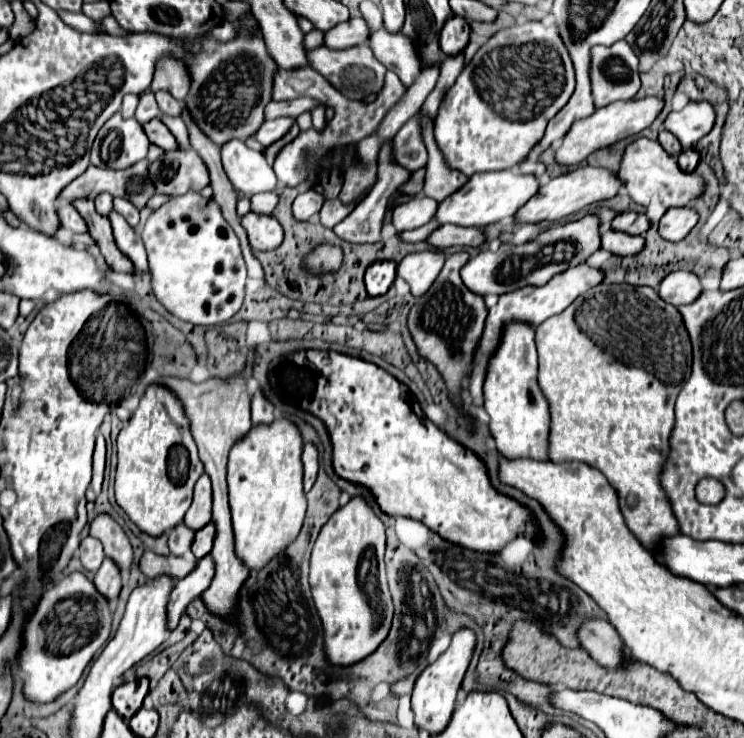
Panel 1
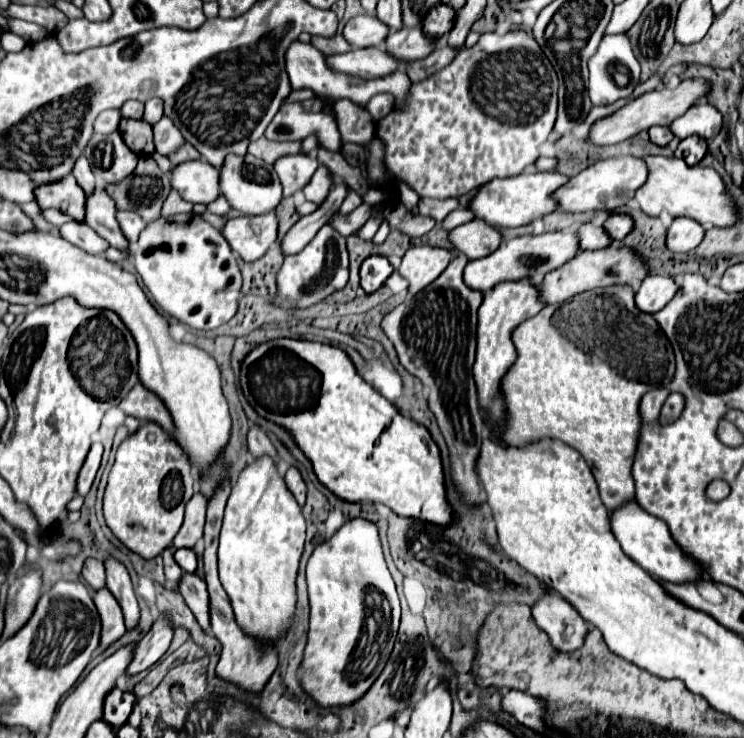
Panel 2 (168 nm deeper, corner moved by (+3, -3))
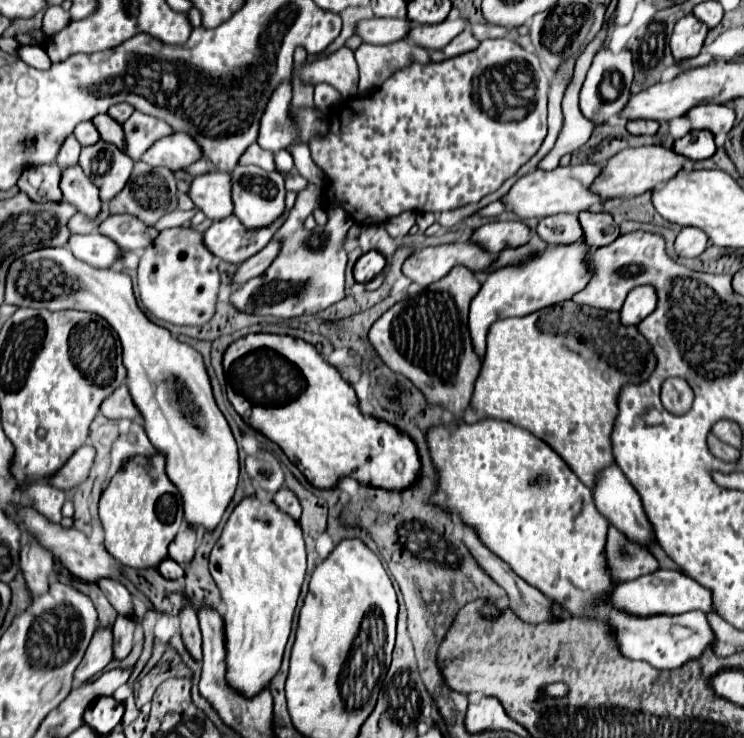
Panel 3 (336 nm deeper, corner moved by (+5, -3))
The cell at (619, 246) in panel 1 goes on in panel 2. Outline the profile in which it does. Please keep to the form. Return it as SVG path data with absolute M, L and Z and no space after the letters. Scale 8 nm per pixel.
M587 222L579 228L579 244L581 250L601 250L611 244L611 238L603 228L595 228Z

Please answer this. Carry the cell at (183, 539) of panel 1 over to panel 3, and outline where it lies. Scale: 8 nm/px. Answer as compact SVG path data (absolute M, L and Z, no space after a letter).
M185 604L185 608L181 610L179 618L181 618L181 638L183 638L183 644L189 650L191 658L195 662L201 662L201 630L199 630L197 614L193 612L193 608L189 604Z

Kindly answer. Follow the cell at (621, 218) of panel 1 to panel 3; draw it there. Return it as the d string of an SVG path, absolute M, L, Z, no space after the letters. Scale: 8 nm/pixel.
M581 212L579 224L583 228L583 238L589 246L607 246L619 236L619 226L607 212Z

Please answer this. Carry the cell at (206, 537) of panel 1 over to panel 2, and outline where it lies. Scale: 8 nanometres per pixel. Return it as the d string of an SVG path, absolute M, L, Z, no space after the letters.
M179 548L175 550L175 560L185 572L195 572L197 570L197 554L191 548Z

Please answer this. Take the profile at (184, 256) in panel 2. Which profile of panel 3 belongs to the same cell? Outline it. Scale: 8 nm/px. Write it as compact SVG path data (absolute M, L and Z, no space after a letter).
M169 228L143 250L137 284L141 302L151 316L177 326L201 326L215 312L219 294L217 258L205 248L199 232L191 228Z

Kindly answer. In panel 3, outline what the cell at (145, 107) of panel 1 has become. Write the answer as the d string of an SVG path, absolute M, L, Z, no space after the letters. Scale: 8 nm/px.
M121 102L121 104L115 104L115 106L111 106L109 110L107 110L107 114L113 118L113 120L117 120L119 124L123 124L131 114L133 114L133 106L129 106L129 104L125 104L125 102Z

